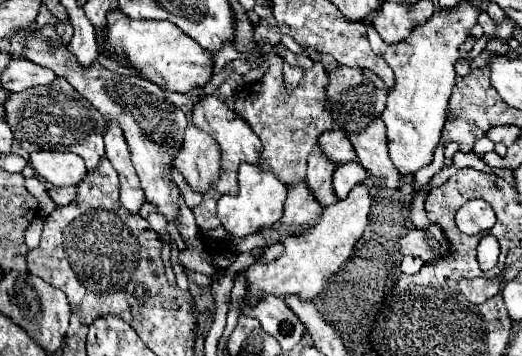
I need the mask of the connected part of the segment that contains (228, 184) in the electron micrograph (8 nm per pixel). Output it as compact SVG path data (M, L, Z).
M201 95L199 97L199 101L193 107L193 119L191 121L197 127L209 131L213 135L213 139L221 147L221 173L219 173L219 181L215 185L215 191L219 191L219 193L235 193L237 191L237 171L239 171L239 165L243 161L259 165L259 157L261 157L261 151L263 151L261 139L253 133L253 129L249 129L249 125L241 117L237 117L237 113L233 113L215 95Z

